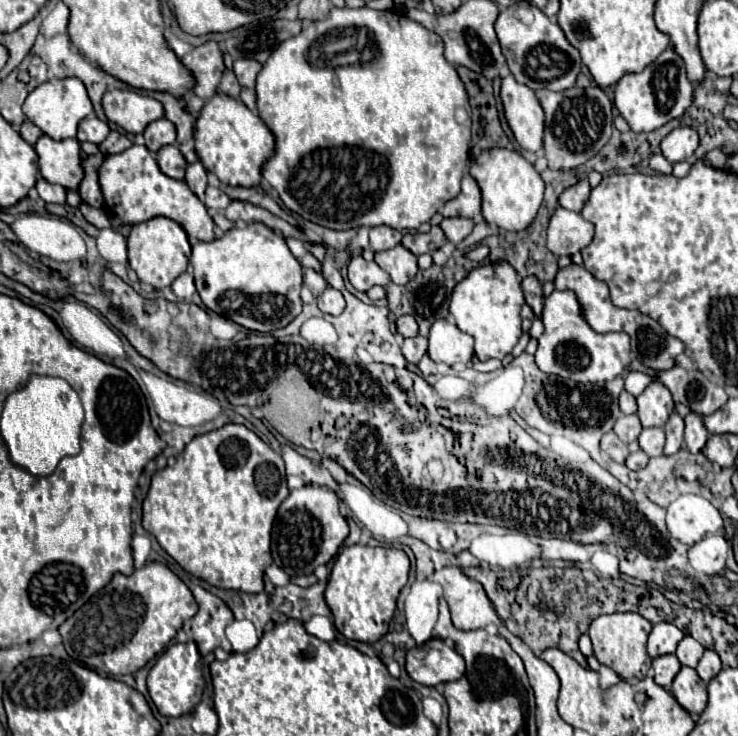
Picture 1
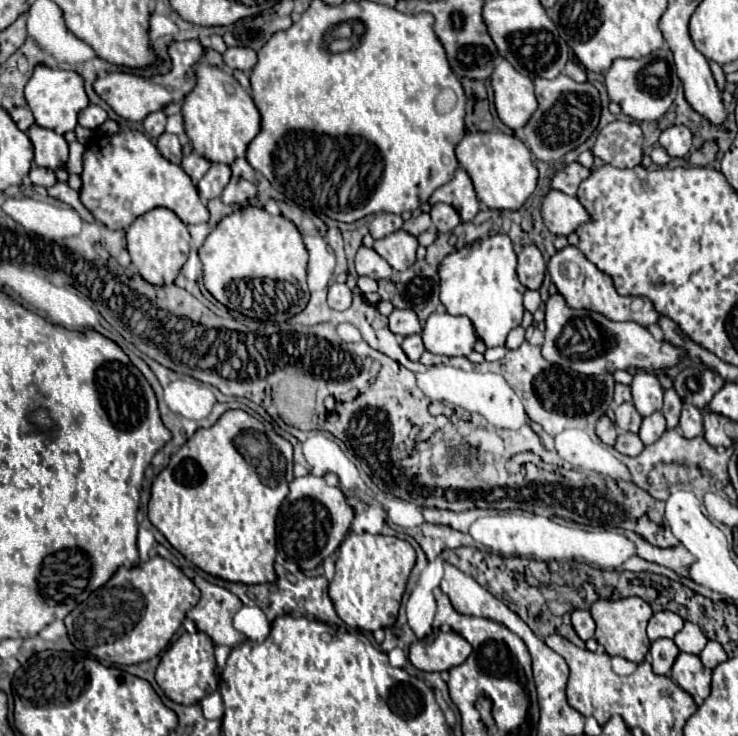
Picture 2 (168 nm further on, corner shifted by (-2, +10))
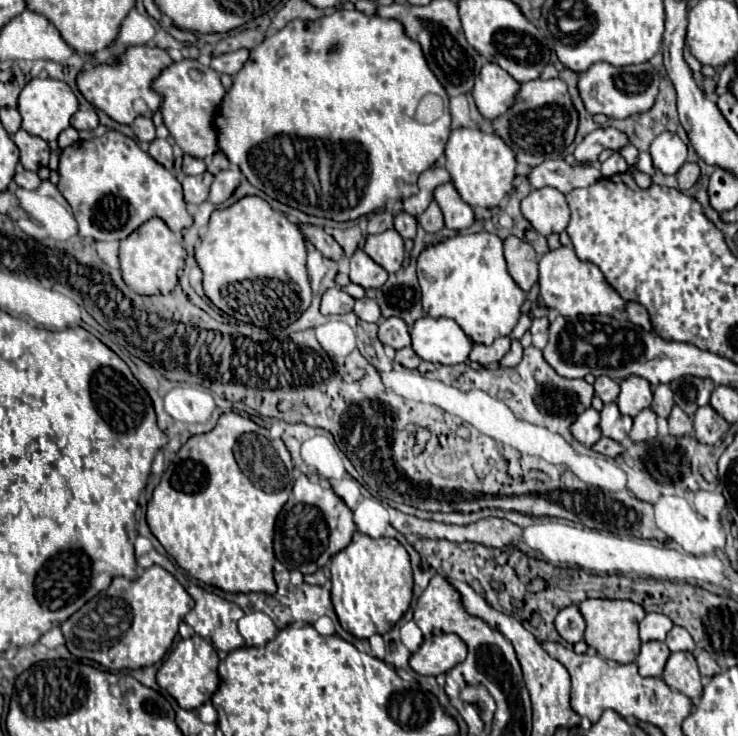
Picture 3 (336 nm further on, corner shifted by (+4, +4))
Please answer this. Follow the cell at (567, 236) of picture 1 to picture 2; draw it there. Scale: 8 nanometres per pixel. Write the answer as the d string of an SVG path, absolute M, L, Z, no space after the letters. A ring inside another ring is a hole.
M550 190L544 196L542 218L544 218L544 226L556 236L568 236L578 228L578 224L590 220L588 212L578 202L578 198L568 196L560 190Z

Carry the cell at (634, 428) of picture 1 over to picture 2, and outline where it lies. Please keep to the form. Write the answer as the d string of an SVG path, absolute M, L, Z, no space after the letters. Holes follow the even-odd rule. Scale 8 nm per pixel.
M630 402L620 404L620 406L614 410L614 416L616 416L616 426L618 426L620 430L638 432L640 422L642 422L642 416L638 414L638 410L636 410Z

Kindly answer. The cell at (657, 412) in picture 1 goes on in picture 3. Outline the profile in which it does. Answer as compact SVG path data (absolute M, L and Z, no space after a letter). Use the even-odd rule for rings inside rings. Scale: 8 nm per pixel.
M630 376L620 382L620 396L618 396L618 408L622 414L636 416L644 408L652 404L652 390L650 382L640 376Z

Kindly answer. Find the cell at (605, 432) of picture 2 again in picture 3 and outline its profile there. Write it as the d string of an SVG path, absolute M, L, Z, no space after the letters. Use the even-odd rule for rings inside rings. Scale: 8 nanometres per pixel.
M594 408L582 412L578 416L578 420L572 424L570 430L572 430L572 434L578 442L582 442L584 446L594 446L602 438L602 434L600 434L600 414Z

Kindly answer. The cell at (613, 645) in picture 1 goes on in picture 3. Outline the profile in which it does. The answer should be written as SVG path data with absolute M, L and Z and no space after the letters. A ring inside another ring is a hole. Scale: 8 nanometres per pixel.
M588 598L580 602L580 612L586 620L586 634L584 642L594 648L602 658L614 660L618 664L630 664L636 660L636 654L640 654L640 638L638 638L638 624L644 618L644 610L630 602L630 600L600 600L600 598Z

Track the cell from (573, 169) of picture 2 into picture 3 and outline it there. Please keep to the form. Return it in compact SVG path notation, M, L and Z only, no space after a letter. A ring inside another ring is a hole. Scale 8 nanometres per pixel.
M556 158L556 160L546 160L540 166L532 168L528 178L534 188L552 186L552 188L560 190L562 194L568 194L574 188L586 188L586 186L594 184L596 180L602 178L602 172L588 164L570 166L562 158Z

